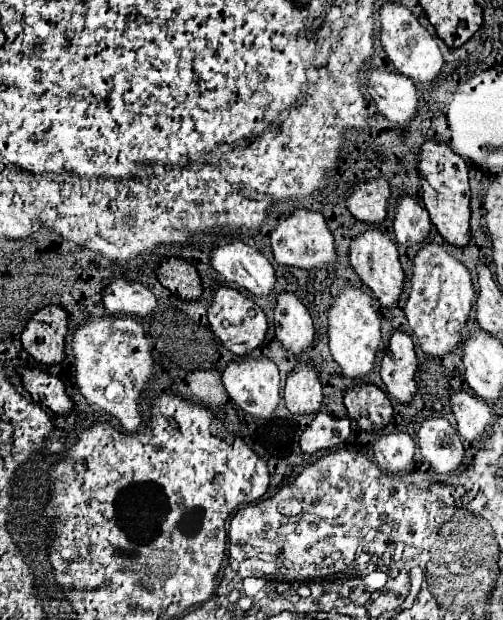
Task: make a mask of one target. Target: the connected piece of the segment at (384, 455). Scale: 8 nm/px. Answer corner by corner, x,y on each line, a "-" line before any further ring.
386,431
382,433
374,443
374,457
376,463
382,467
382,471
388,473
400,473
404,469
410,469
414,465
414,453
416,443
414,439
404,431

